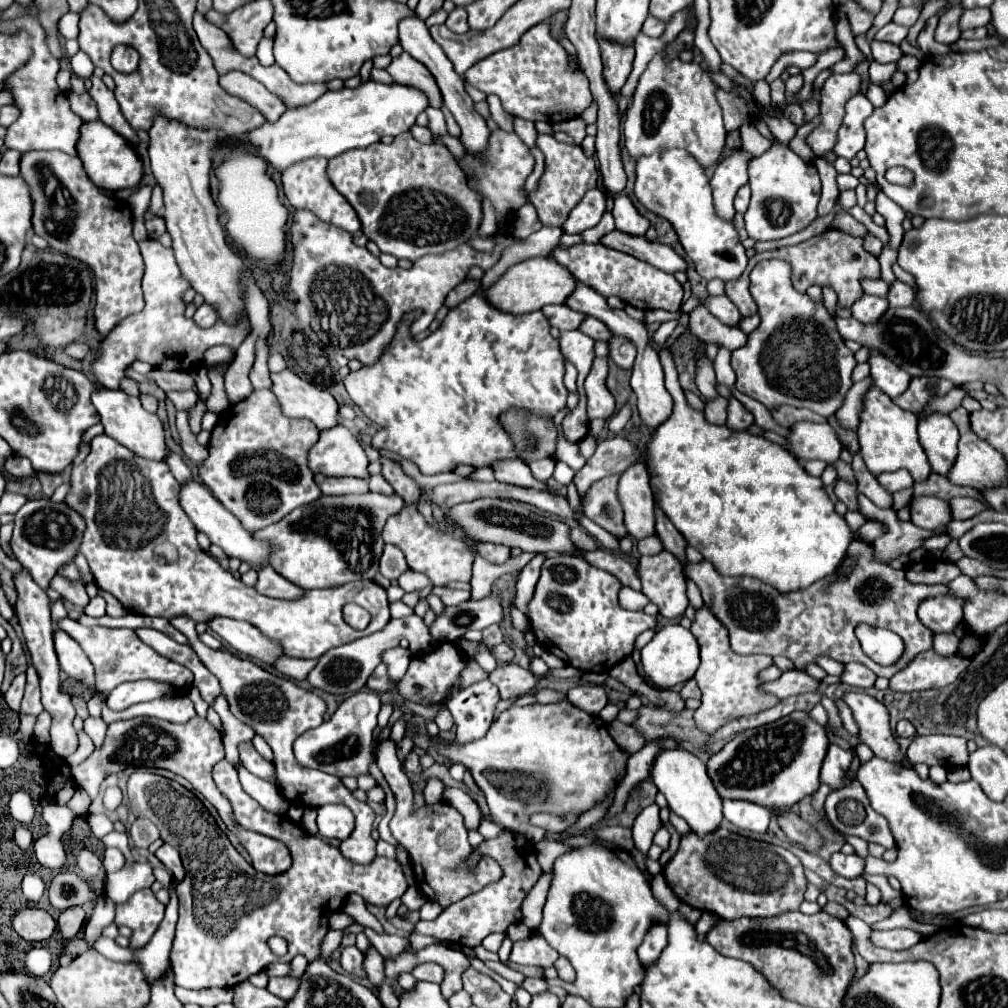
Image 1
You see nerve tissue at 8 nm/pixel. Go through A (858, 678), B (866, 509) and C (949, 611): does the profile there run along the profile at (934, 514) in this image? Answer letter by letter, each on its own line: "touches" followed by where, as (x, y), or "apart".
A: apart
B: touches (925, 529)
C: apart

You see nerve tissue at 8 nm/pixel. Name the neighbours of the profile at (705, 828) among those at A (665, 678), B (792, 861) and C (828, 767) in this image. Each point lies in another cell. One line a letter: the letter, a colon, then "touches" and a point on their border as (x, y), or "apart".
A: apart
B: touches (705, 835)
C: apart

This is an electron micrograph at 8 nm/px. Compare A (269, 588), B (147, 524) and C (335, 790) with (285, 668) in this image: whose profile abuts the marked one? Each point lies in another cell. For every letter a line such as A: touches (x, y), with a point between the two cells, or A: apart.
A: apart
B: touches (298, 658)
C: touches (285, 677)

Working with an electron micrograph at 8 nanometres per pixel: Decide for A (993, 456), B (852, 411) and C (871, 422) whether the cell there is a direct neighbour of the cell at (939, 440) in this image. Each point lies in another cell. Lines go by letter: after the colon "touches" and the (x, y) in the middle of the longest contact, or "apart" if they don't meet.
A: touches (957, 443)
B: apart
C: touches (922, 446)

